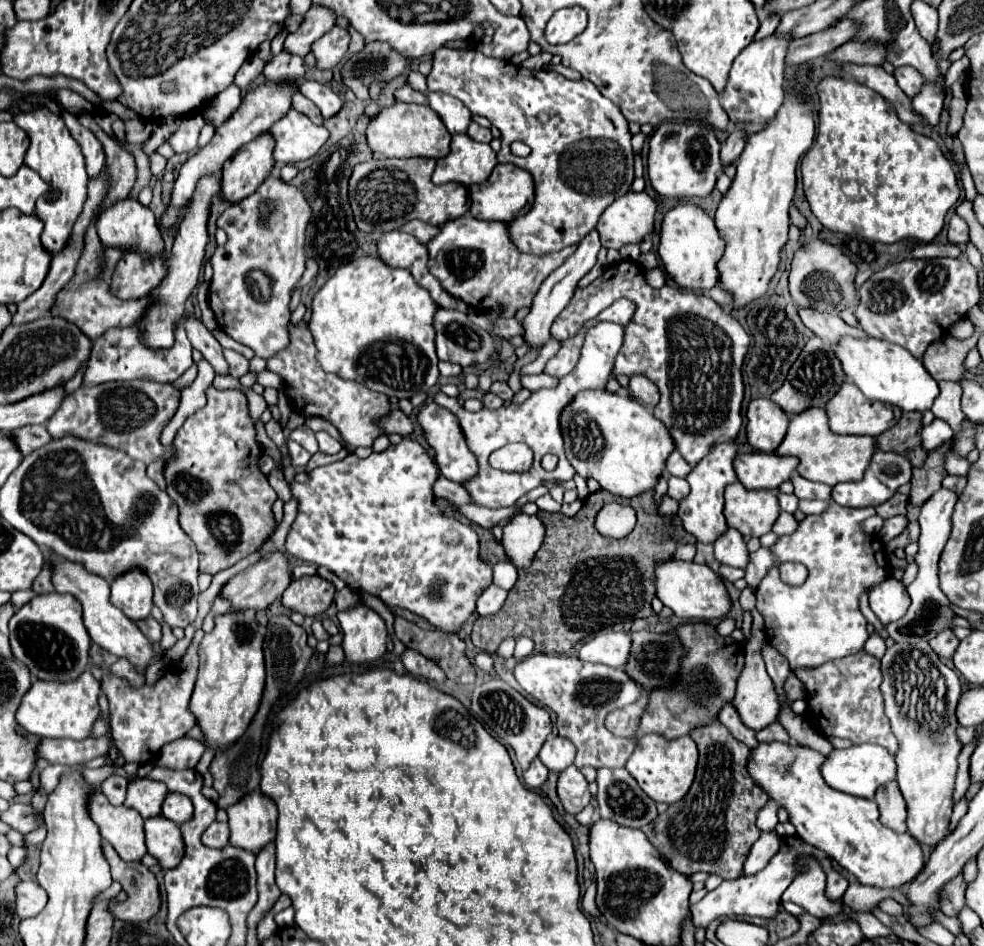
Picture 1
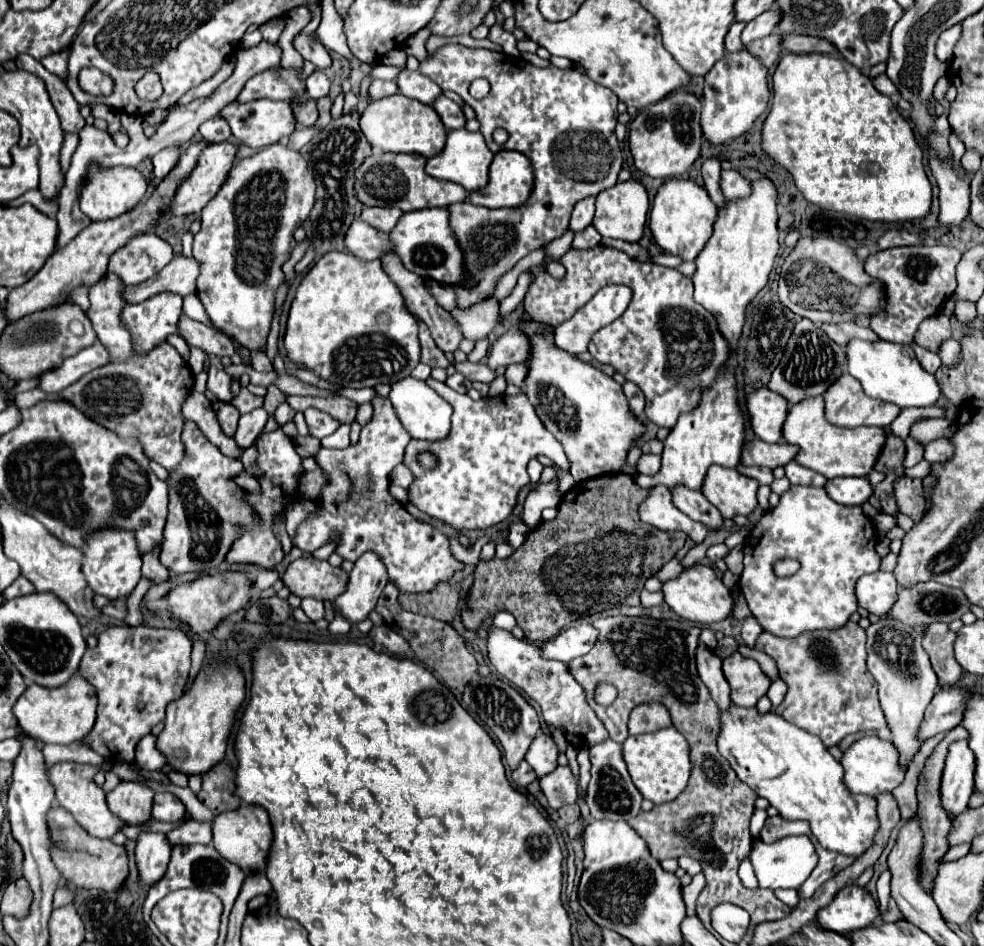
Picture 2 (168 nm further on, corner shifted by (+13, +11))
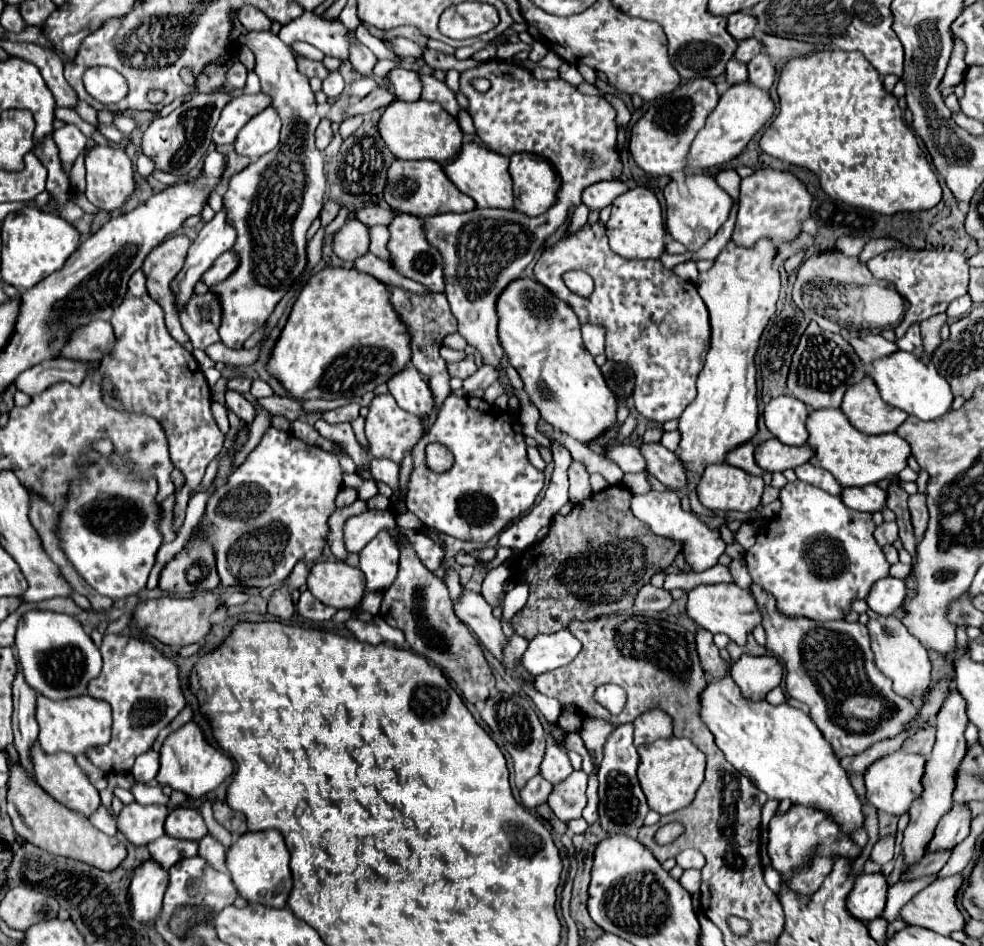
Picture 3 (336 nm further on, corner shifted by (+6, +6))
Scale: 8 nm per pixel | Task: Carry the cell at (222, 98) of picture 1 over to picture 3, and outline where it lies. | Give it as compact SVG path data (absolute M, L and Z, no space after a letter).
M267 107L263 113L255 115L243 125L235 139L235 151L247 157L261 157L277 147L281 131L281 117L277 109Z

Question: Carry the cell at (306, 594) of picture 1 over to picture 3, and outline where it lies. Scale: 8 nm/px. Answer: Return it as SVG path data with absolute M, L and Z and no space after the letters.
M319 561L309 571L307 589L323 605L355 609L365 593L363 573L343 561Z

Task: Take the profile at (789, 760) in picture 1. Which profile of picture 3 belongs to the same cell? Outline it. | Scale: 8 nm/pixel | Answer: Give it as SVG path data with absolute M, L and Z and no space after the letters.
M731 677L709 681L701 703L701 719L715 735L725 759L735 769L743 767L751 783L769 799L789 799L793 805L817 809L837 823L845 837L851 837L857 829L865 829L863 803L851 787L847 771L831 751L831 743L807 713L787 703L769 705L767 701L747 701Z

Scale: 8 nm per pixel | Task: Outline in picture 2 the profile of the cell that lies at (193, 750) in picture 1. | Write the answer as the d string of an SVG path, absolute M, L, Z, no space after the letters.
M152 734L144 736L138 742L134 764L138 768L148 768L148 770L160 770L166 764L166 758L156 750L156 738Z

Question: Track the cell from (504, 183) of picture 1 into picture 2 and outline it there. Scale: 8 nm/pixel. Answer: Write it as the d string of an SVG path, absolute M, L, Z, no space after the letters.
M502 150L494 156L490 166L490 182L480 192L470 194L472 204L486 208L510 208L520 206L532 192L532 164L516 150Z

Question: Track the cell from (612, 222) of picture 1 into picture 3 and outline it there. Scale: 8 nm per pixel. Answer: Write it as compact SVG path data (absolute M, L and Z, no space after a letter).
M633 187L613 201L611 217L607 221L607 237L611 249L625 259L659 259L665 251L665 225L661 205L647 187Z

